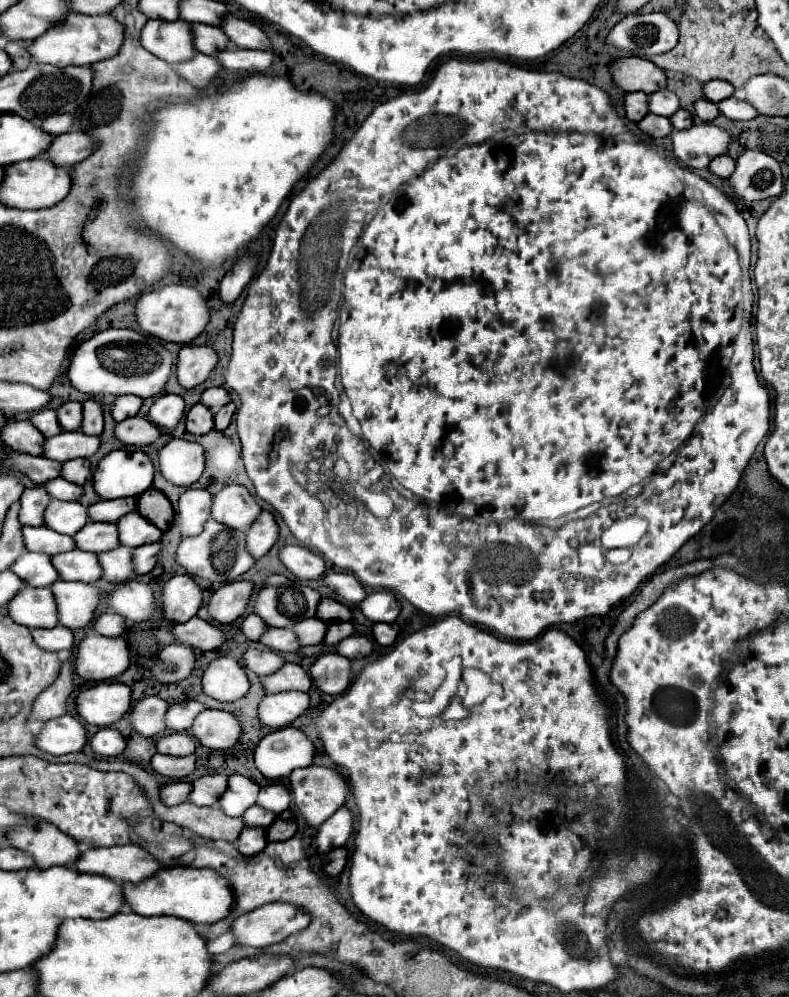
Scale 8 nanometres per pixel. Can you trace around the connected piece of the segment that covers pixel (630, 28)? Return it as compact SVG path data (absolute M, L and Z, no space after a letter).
M634 13L614 25L608 41L638 57L666 53L678 43L678 27L666 13Z

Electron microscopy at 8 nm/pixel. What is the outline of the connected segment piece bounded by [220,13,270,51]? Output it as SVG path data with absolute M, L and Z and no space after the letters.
M226 15L220 29L226 33L226 37L236 45L236 47L244 47L244 49L270 49L270 41L264 35L262 29L258 29L256 25L242 21L234 15Z

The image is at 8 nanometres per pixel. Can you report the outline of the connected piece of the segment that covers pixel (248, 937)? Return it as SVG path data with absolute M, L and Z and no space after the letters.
M270 903L234 919L230 931L236 945L262 949L306 929L308 923L310 915L306 911L290 903Z

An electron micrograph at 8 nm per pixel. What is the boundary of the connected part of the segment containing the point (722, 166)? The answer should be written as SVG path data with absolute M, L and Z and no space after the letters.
M720 155L716 159L712 159L712 163L708 165L708 169L718 175L718 177L730 177L732 169L734 169L734 159L728 155Z

